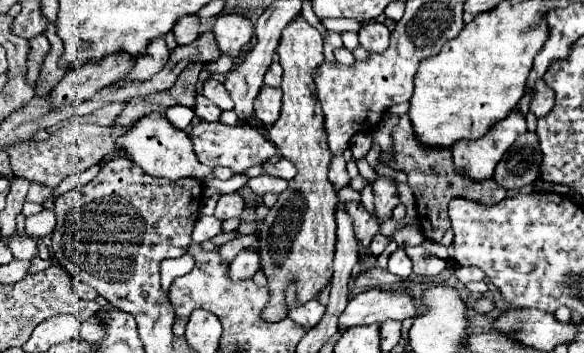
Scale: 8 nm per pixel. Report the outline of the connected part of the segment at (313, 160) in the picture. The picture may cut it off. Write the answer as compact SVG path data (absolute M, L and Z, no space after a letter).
M297 17L283 29L283 39L279 41L277 53L279 53L279 63L285 69L283 83L281 83L283 109L281 109L281 117L277 119L277 123L269 129L269 139L279 147L279 151L285 159L295 163L297 175L295 175L295 179L289 181L289 187L279 195L277 203L269 209L267 217L261 221L261 227L259 227L261 271L267 277L267 287L271 293L271 299L269 299L267 307L261 311L259 319L267 321L267 323L283 321L287 317L289 307L287 307L285 291L287 291L289 283L293 283L297 287L297 303L299 305L315 299L329 285L329 281L333 277L333 253L335 253L335 203L339 201L333 185L327 179L327 167L329 167L329 161L333 155L327 147L327 137L325 137L325 127L323 127L325 125L323 109L315 95L315 81L313 81L315 69L319 69L323 63L323 37L303 17Z

